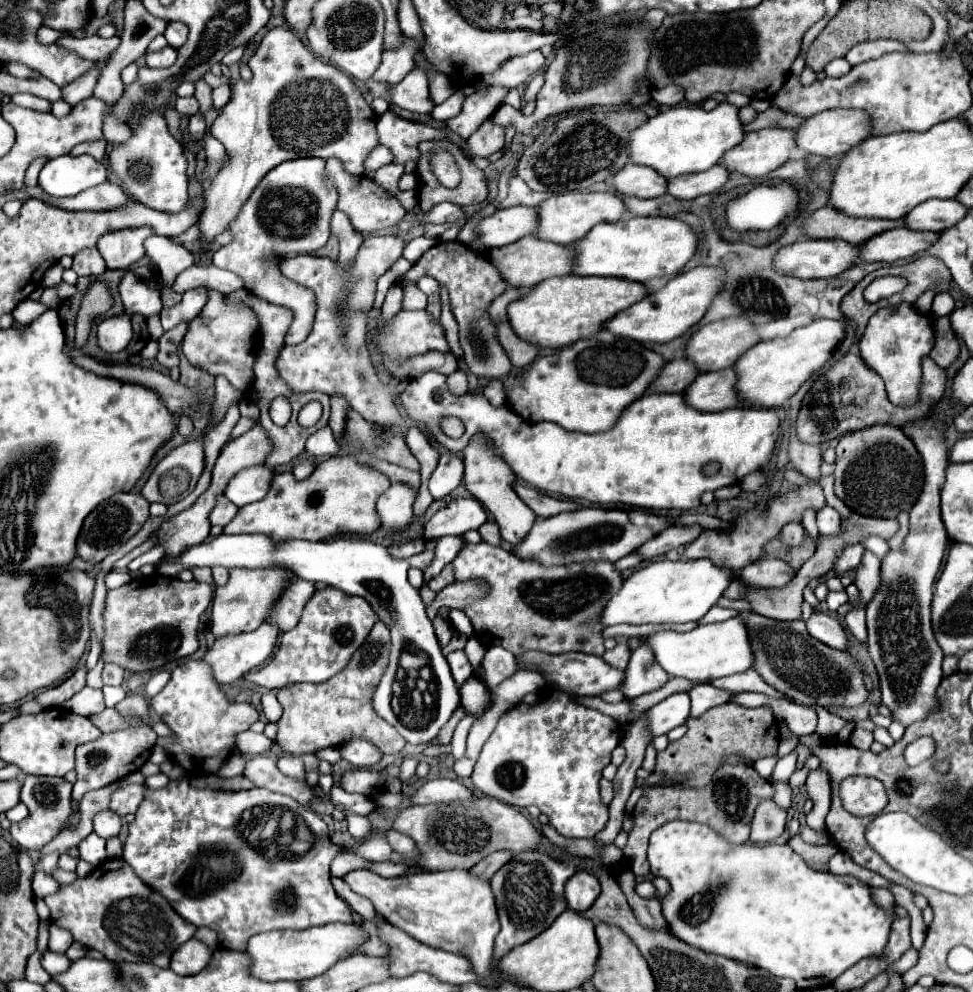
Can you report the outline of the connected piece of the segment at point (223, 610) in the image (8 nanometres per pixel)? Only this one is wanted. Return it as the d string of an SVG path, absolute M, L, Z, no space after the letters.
M229 569L229 583L225 587L217 587L213 597L213 613L211 613L211 633L213 637L225 637L225 635L237 635L245 631L257 629L265 613L271 609L273 601L281 595L285 581L293 575L285 569Z

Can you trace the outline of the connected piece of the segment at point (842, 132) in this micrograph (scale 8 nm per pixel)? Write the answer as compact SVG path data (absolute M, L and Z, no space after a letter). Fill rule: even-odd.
M835 109L817 113L815 117L809 117L801 127L797 127L797 147L823 157L845 155L849 149L857 147L867 137L871 137L869 117L865 117L865 113L861 113L859 109Z

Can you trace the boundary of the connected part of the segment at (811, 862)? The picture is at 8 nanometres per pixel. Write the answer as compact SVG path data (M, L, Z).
M801 835L791 837L791 839L789 839L789 845L805 859L805 863L807 863L811 869L819 869L819 871L825 871L829 857L833 857L833 855L837 853L837 847L835 847L833 843L815 847L815 845L807 845L807 843L801 839Z

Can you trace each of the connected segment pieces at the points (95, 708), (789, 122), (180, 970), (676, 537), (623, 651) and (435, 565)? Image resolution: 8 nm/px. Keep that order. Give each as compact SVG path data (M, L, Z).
M85 687L81 689L77 695L73 695L63 707L67 707L69 711L73 713L79 713L79 715L93 715L93 713L101 713L105 709L105 703L103 703L103 693L97 691L97 689L91 689L91 687Z
M769 107L765 113L759 113L757 119L749 125L745 125L745 131L759 131L759 129L765 129L765 127L789 127L789 129L795 129L797 125L801 125L801 121L805 121L803 117L797 117L793 113L785 113L777 107Z
M193 937L173 953L169 967L177 975L195 975L207 967L209 959L211 959L211 949Z
M673 525L669 529L665 529L661 535L653 537L651 541L647 541L643 547L637 549L639 555L643 555L645 559L657 557L657 555L665 555L671 549L679 549L681 545L687 545L691 541L695 541L701 535L703 527L701 525Z
M617 643L611 651L605 651L603 655L603 659L617 669L625 669L629 663L629 657L631 657L631 649L627 643Z
M441 537L441 539L435 539L435 541L437 541L437 555L435 555L431 567L425 571L425 579L439 575L441 569L447 563L451 563L453 557L457 557L457 551L463 549L463 543L467 543L463 537Z

